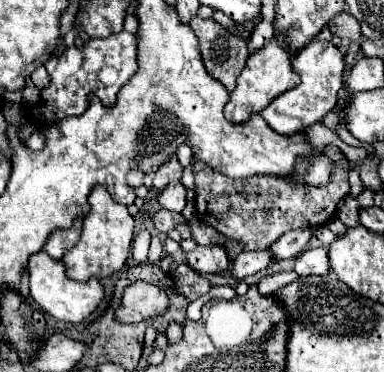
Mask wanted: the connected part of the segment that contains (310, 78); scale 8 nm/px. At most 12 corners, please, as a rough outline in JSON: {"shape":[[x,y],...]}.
{"shape":[[312,40],[292,58],[300,84],[260,114],[278,134],[338,104],[344,56]]}

